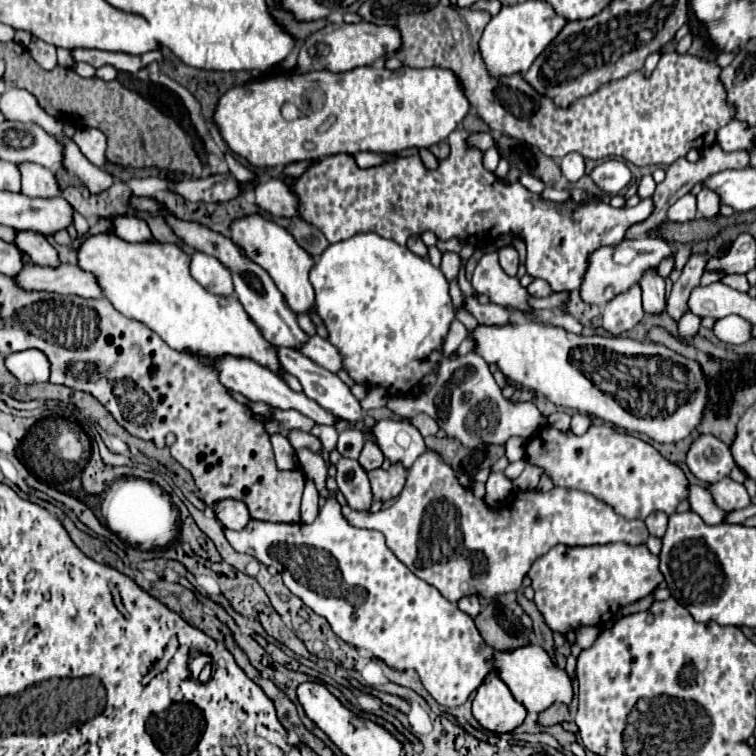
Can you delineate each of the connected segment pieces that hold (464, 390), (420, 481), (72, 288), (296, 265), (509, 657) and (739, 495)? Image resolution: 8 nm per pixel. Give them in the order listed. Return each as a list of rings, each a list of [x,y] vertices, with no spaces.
[[[476,352],[456,360],[444,360],[438,380],[434,386],[430,386],[426,396],[392,396],[386,402],[386,408],[404,418],[412,418],[414,414],[424,412],[436,420],[448,438],[458,440],[466,448],[506,444],[510,436],[526,440],[542,426],[542,422],[546,422],[546,416],[536,408],[534,402],[516,402],[504,398],[502,388],[496,384],[490,372],[490,366],[482,356],[476,356]]]
[[[426,450],[414,462],[400,496],[388,508],[382,508],[376,514],[366,514],[366,512],[356,512],[348,506],[342,506],[342,512],[352,526],[382,532],[388,548],[418,578],[436,586],[440,594],[446,596],[450,602],[458,602],[462,596],[470,596],[470,594],[494,598],[506,592],[516,592],[518,588],[522,588],[522,578],[528,574],[530,564],[556,544],[592,546],[592,544],[626,542],[626,544],[638,546],[648,540],[648,530],[642,520],[626,520],[620,514],[616,514],[608,504],[580,490],[552,488],[546,494],[538,490],[514,492],[512,500],[508,500],[506,506],[492,510],[490,506],[484,504],[484,500],[478,500],[470,488],[462,486],[454,470],[448,464],[444,464],[436,452],[430,452],[430,450]]]
[[[24,264],[24,268],[12,278],[28,292],[42,290],[56,294],[76,294],[82,298],[102,298],[96,278],[90,272],[82,272],[74,264],[62,264],[58,268]]]
[[[254,214],[254,216],[248,216],[244,220],[234,222],[230,236],[234,238],[234,242],[238,246],[242,246],[242,250],[256,264],[260,264],[270,274],[270,278],[274,280],[278,290],[286,296],[286,302],[292,308],[292,312],[306,314],[308,310],[314,310],[314,290],[312,290],[312,284],[308,280],[308,272],[314,264],[314,258],[296,244],[296,240],[290,236],[288,230],[262,218],[260,214]]]
[[[526,644],[524,648],[514,648],[512,652],[496,652],[492,656],[492,670],[504,680],[504,684],[510,688],[512,696],[528,710],[528,712],[542,712],[554,702],[570,704],[572,700],[572,682],[568,674],[554,666],[550,656],[544,648],[536,644]]]
[[[724,478],[716,484],[710,484],[708,488],[712,492],[714,502],[726,512],[746,508],[750,504],[750,498],[748,498],[748,492],[746,492],[744,484],[738,484],[732,478]]]

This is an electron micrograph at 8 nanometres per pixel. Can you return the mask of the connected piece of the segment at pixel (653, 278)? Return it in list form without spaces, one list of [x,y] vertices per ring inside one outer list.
[[[656,270],[646,272],[640,280],[640,286],[642,286],[644,312],[662,314],[666,308],[666,286],[664,280],[656,274]]]

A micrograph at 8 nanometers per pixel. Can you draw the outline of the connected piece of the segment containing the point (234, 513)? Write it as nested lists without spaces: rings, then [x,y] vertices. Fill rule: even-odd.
[[[232,498],[220,500],[220,502],[216,502],[216,510],[218,510],[218,520],[226,528],[232,528],[232,530],[244,528],[248,524],[248,520],[250,520],[248,508],[240,500],[232,500]]]

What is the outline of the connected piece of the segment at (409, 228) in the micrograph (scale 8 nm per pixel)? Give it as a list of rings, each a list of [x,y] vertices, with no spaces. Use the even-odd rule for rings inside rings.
[[[454,130],[448,136],[452,152],[446,160],[440,162],[440,166],[436,170],[428,170],[422,164],[420,156],[416,156],[416,154],[406,156],[406,158],[398,158],[396,162],[390,162],[390,164],[372,166],[372,168],[360,168],[352,154],[334,154],[334,156],[320,158],[302,176],[298,176],[290,184],[290,188],[298,196],[300,218],[304,222],[316,226],[328,238],[328,242],[340,242],[340,240],[346,240],[346,238],[358,234],[358,232],[374,232],[374,234],[390,238],[402,246],[406,244],[406,240],[412,234],[420,236],[426,230],[434,232],[440,240],[458,238],[470,246],[490,244],[492,240],[496,240],[504,234],[518,236],[528,246],[528,258],[526,258],[528,274],[550,282],[554,292],[562,292],[562,290],[580,288],[580,284],[584,280],[584,272],[588,268],[588,256],[596,248],[622,242],[626,230],[634,222],[648,218],[652,212],[650,198],[642,200],[634,208],[612,208],[610,204],[604,204],[604,202],[580,206],[574,200],[564,202],[564,204],[542,200],[540,194],[526,190],[520,182],[508,184],[506,180],[488,172],[482,166],[482,152],[476,148],[468,148],[466,138],[468,138],[466,130]],[[392,202],[398,206],[396,212],[390,212]]]

